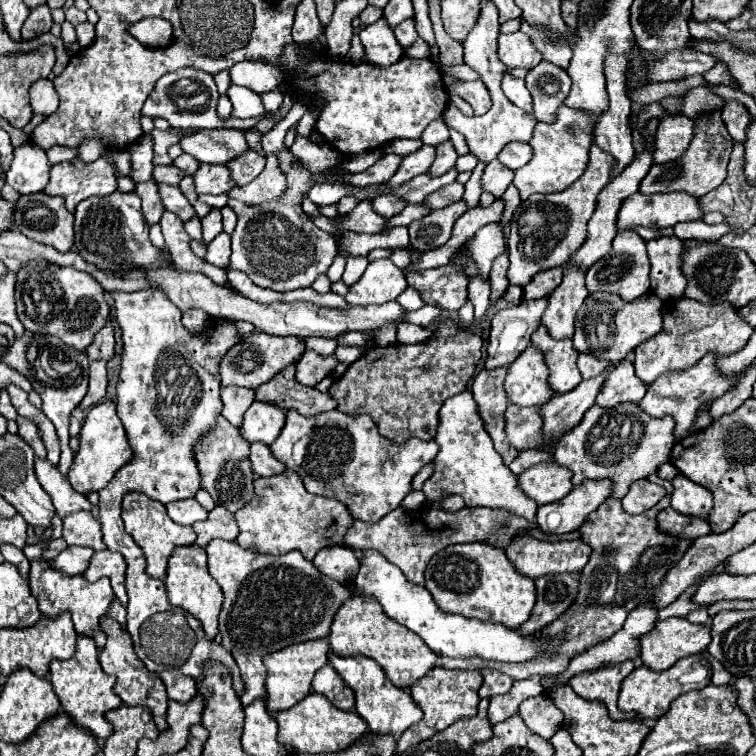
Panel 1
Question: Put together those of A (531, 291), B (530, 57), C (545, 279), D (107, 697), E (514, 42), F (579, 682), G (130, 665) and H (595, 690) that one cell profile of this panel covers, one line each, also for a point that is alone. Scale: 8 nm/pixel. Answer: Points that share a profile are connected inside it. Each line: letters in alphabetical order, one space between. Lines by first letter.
A C
B E
D
F H
G

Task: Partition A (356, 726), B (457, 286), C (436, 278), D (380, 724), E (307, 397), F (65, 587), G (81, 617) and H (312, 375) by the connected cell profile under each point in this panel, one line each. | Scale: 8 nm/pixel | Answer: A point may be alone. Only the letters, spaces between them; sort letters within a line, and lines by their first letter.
A
B C
D
E
F G
H

